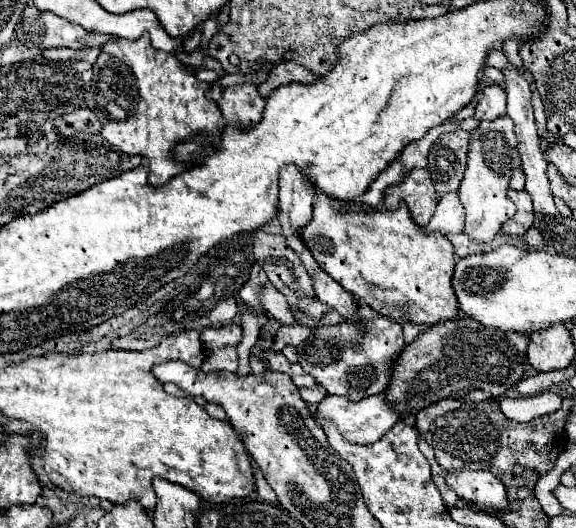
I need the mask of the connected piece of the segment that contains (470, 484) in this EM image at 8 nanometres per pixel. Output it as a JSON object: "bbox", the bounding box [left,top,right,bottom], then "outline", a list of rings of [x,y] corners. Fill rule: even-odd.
{"bbox":[447,470,509,512],"outline":[[[467,470],[467,472],[459,472],[459,474],[447,474],[447,484],[449,484],[449,488],[453,488],[457,492],[459,498],[471,500],[481,506],[489,506],[497,512],[501,512],[501,508],[505,508],[509,504],[505,486],[501,484],[501,480],[485,470],[481,470],[481,472]]]}

